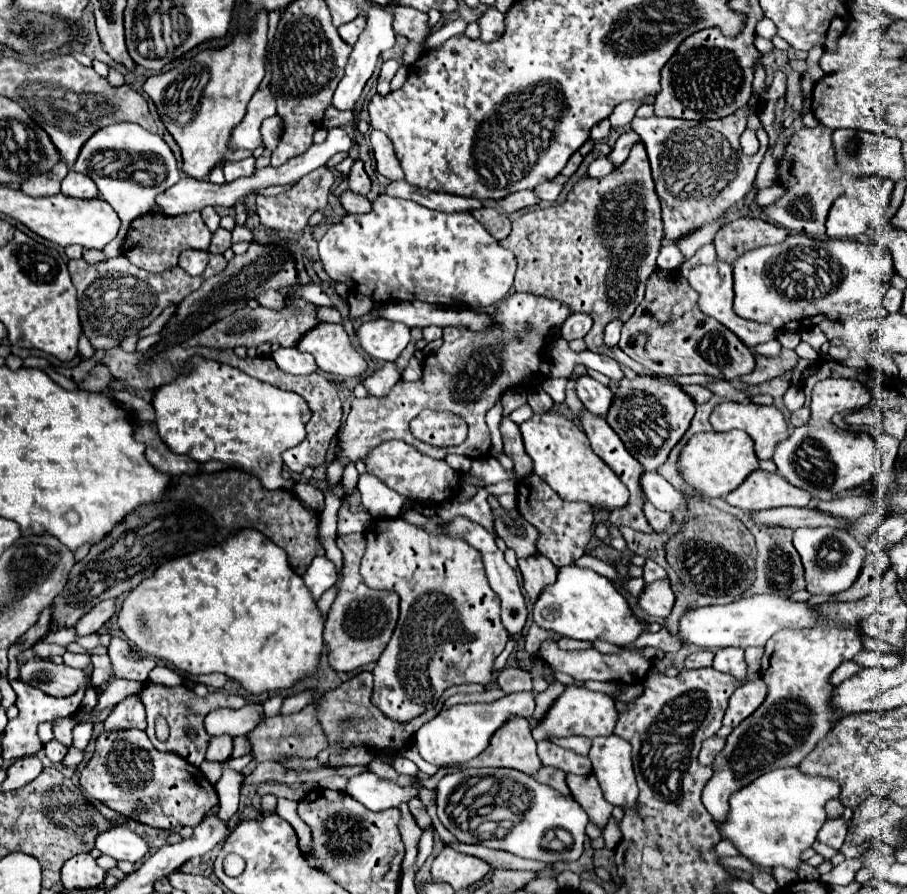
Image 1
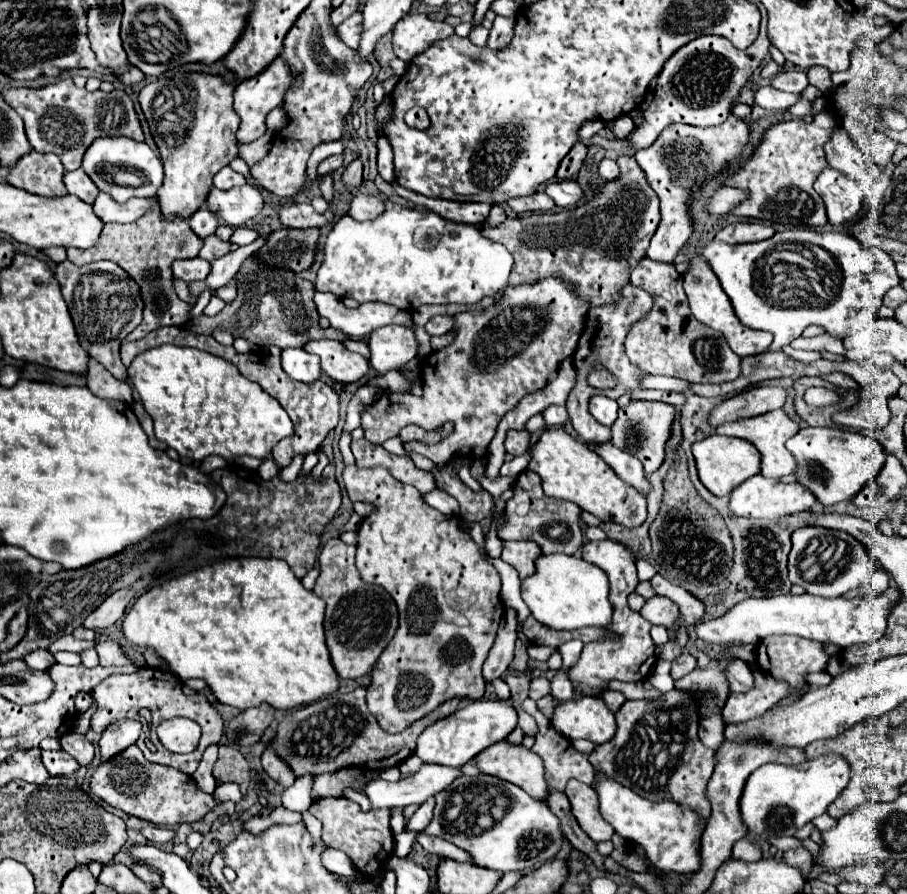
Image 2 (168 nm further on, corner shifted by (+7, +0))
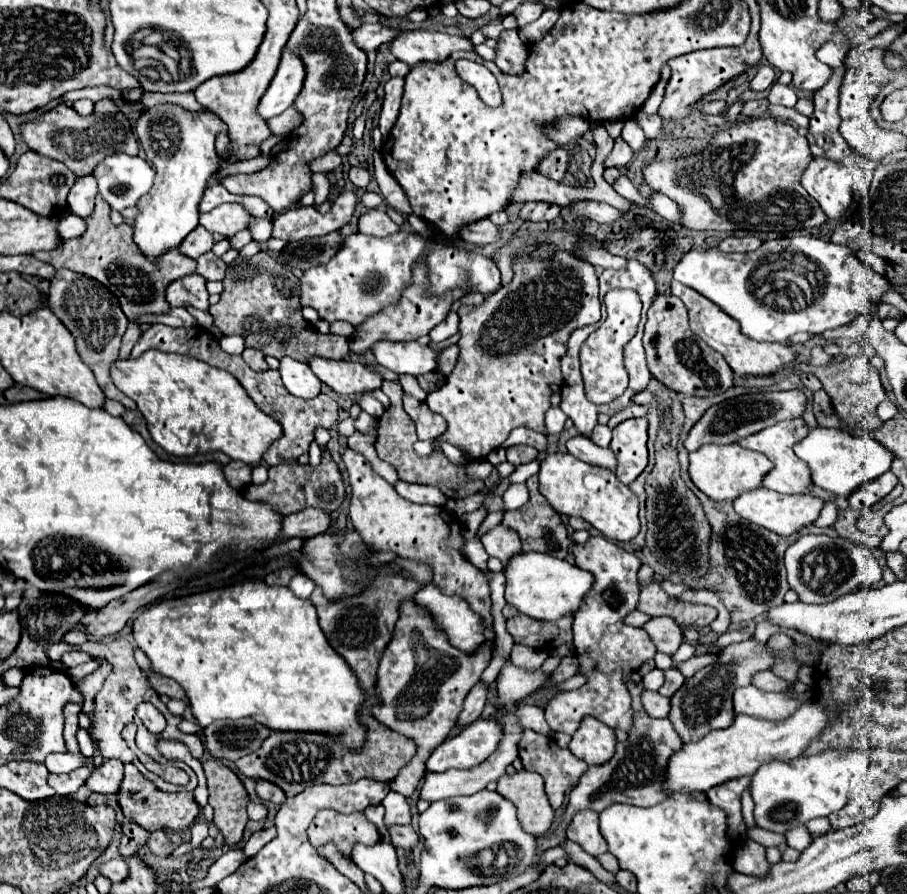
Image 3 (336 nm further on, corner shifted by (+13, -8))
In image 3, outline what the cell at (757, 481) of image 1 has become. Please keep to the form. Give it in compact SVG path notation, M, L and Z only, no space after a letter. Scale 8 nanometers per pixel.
M758 488L758 490L752 490L752 492L744 492L742 496L738 496L734 500L734 508L736 512L752 522L752 524L758 524L758 526L764 526L780 536L790 536L794 532L798 532L800 528L812 524L818 516L820 516L820 510L824 506L824 500L816 498L816 496L810 496L810 494L804 494L804 496L788 496L788 494L780 494L780 492L772 492L768 488Z

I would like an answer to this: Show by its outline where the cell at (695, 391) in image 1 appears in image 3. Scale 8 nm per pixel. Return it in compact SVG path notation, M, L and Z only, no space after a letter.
M628 404L626 408L622 408L618 414L614 414L614 416L608 420L608 426L610 426L610 428L616 428L620 422L624 422L624 420L628 420L628 418L640 418L640 416L646 416L646 406Z

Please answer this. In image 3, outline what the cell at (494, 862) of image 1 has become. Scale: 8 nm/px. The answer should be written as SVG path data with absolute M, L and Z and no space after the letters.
M390 826L388 828L392 836L392 844L404 850L412 850L418 844L418 834L414 832L412 826Z

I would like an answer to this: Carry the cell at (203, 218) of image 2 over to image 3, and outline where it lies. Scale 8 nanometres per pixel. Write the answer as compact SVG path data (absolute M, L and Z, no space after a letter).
M198 226L198 228L194 228L194 230L182 240L182 244L180 244L178 250L180 250L184 256L196 260L196 258L200 258L204 252L212 250L212 246L214 246L212 234L210 234L204 226Z

